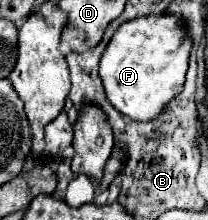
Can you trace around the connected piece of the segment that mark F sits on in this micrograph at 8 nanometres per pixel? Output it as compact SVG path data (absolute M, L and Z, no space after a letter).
M148 16L138 20L124 22L108 42L102 60L100 60L100 78L106 90L108 102L126 118L134 122L150 122L156 120L164 108L178 96L184 88L184 76L188 70L188 54L190 54L190 38L182 32L182 24L178 20L170 20L170 16Z

